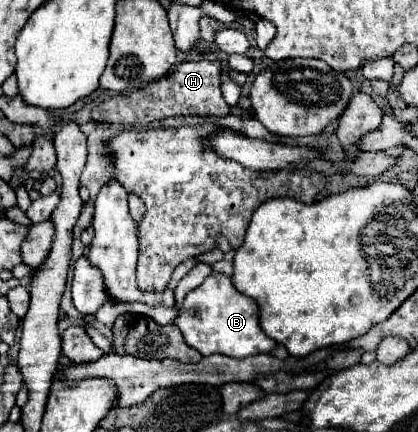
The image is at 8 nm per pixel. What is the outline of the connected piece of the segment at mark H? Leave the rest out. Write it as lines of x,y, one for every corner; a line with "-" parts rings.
212,51
200,53
200,61
184,59
170,75
148,83
144,89
130,95
114,95
98,103
92,111
92,121
108,121
124,127
148,127
152,121
184,115
228,115
230,107
220,91
220,59

